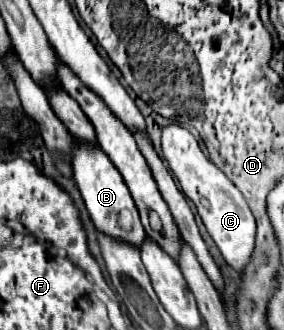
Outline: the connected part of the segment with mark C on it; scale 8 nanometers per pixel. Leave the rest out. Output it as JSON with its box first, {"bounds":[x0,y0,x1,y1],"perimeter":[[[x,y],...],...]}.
{"bounds":[161,122,255,270],"perimeter":[[[171,122],[161,126],[161,152],[173,176],[179,180],[181,192],[195,204],[209,236],[215,240],[225,262],[235,270],[243,270],[255,244],[255,220],[241,192],[225,178],[225,174],[201,152],[189,130]]]}

